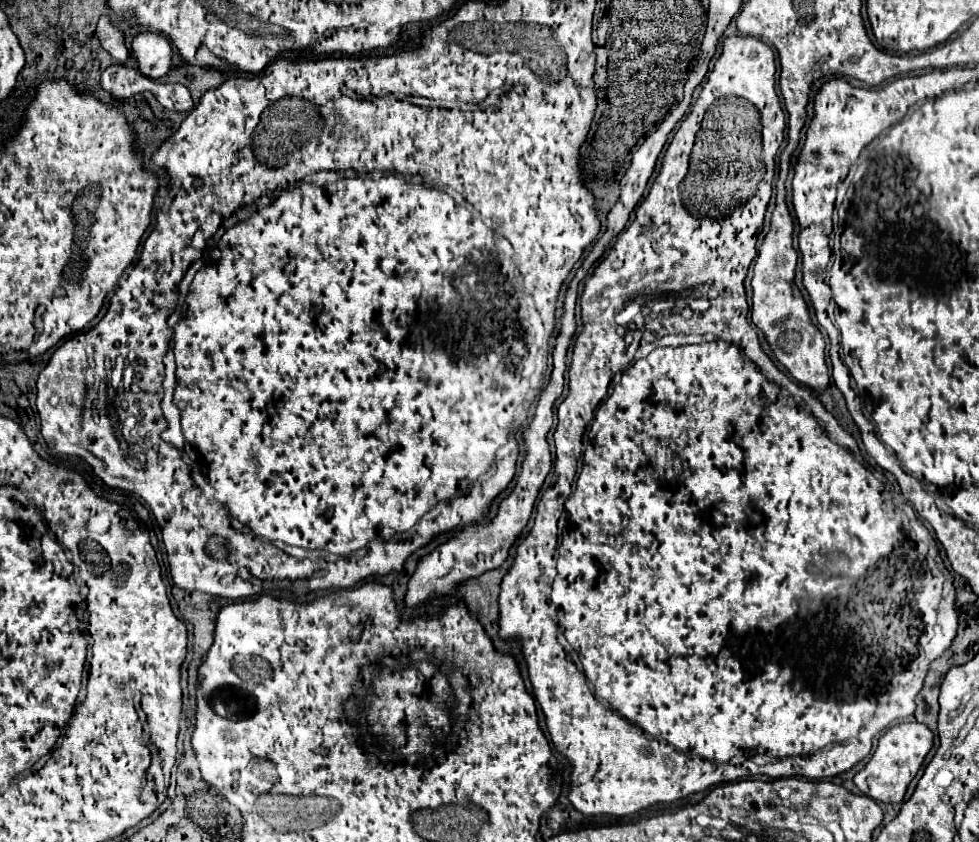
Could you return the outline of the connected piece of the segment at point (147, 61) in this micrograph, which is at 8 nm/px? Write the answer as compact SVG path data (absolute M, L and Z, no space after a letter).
M151 31L137 33L131 45L131 53L137 61L139 71L149 79L165 77L171 71L175 52L167 37Z

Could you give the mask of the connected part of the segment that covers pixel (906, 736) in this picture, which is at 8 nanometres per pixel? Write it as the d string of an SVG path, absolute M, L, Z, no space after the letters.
M917 721L895 725L895 729L891 727L879 739L875 753L871 755L871 761L855 775L853 781L861 793L869 795L875 801L901 803L903 795L907 791L907 785L917 775L917 771L923 765L923 759L931 751L931 747L933 747L933 733L927 725L917 723Z

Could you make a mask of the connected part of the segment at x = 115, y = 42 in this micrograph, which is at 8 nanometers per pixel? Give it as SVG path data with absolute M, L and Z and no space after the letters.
M103 15L97 23L97 37L103 45L105 51L111 53L111 57L115 57L119 63L125 63L129 57L129 51L125 47L125 35L119 27L115 27L107 15Z

